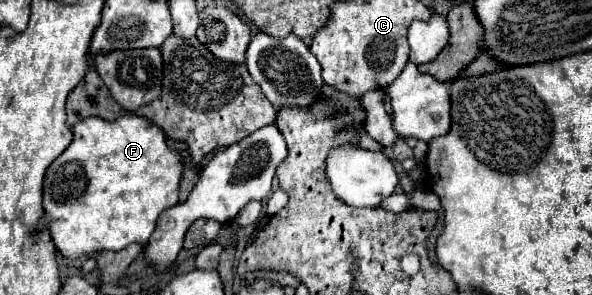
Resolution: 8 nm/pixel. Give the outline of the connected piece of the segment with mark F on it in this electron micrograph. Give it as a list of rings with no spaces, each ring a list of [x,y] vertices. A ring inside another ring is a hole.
[[[122,114],[112,122],[96,116],[86,118],[74,126],[72,144],[46,170],[42,190],[44,218],[38,222],[38,226],[50,232],[58,252],[70,260],[102,250],[118,252],[132,242],[146,244],[156,228],[160,212],[178,204],[180,178],[180,154],[166,146],[164,132],[146,118],[136,114]]]

